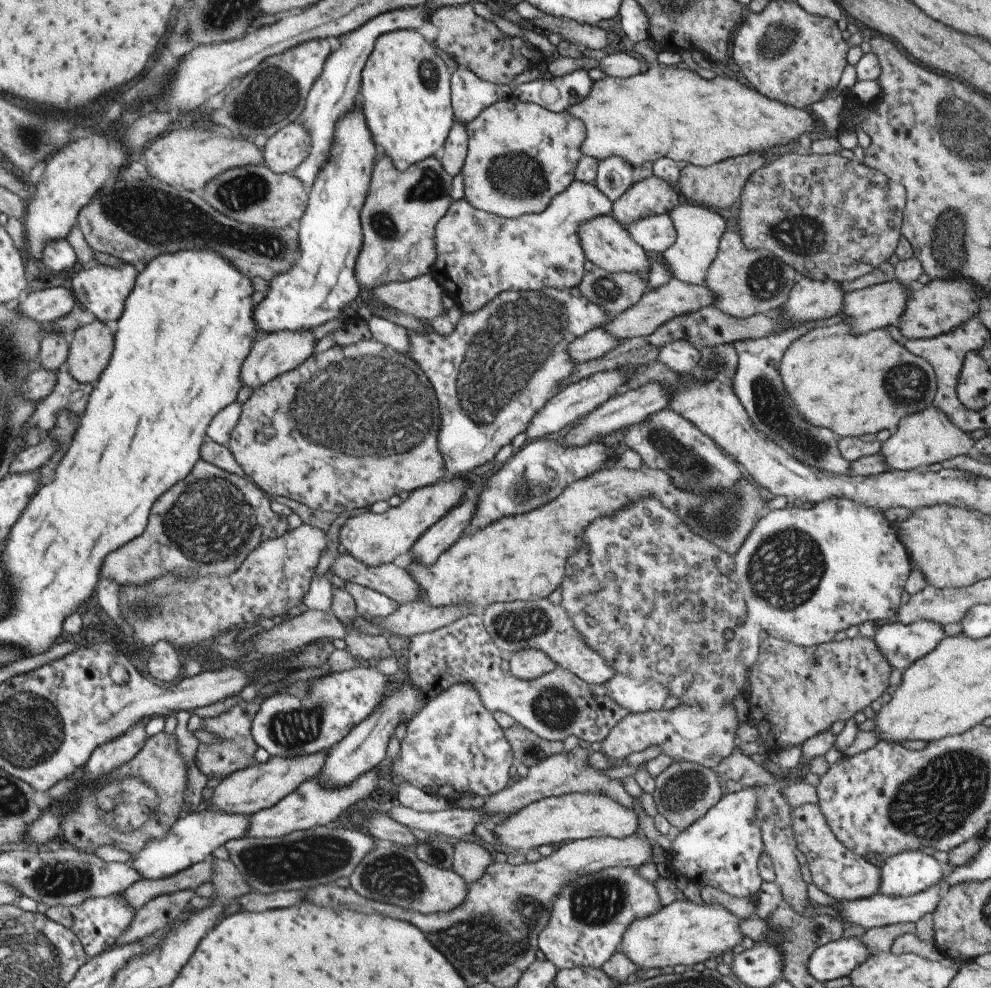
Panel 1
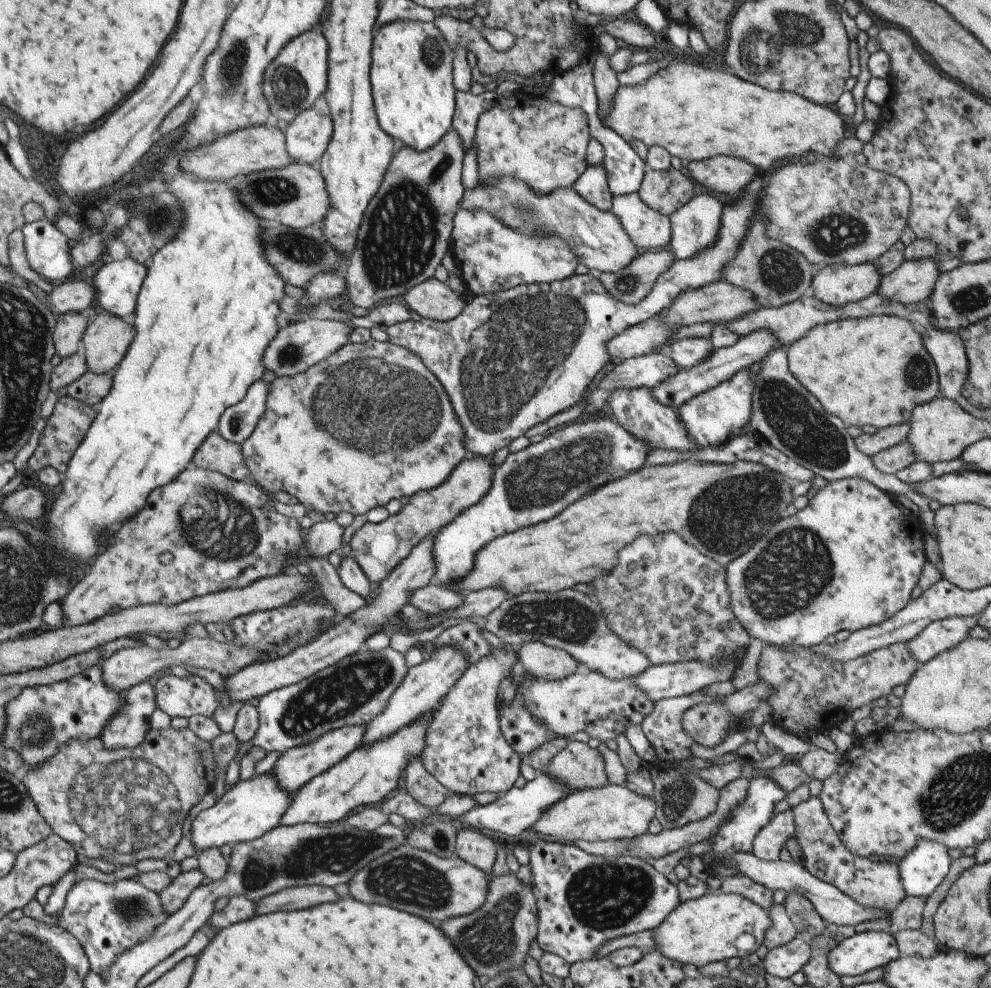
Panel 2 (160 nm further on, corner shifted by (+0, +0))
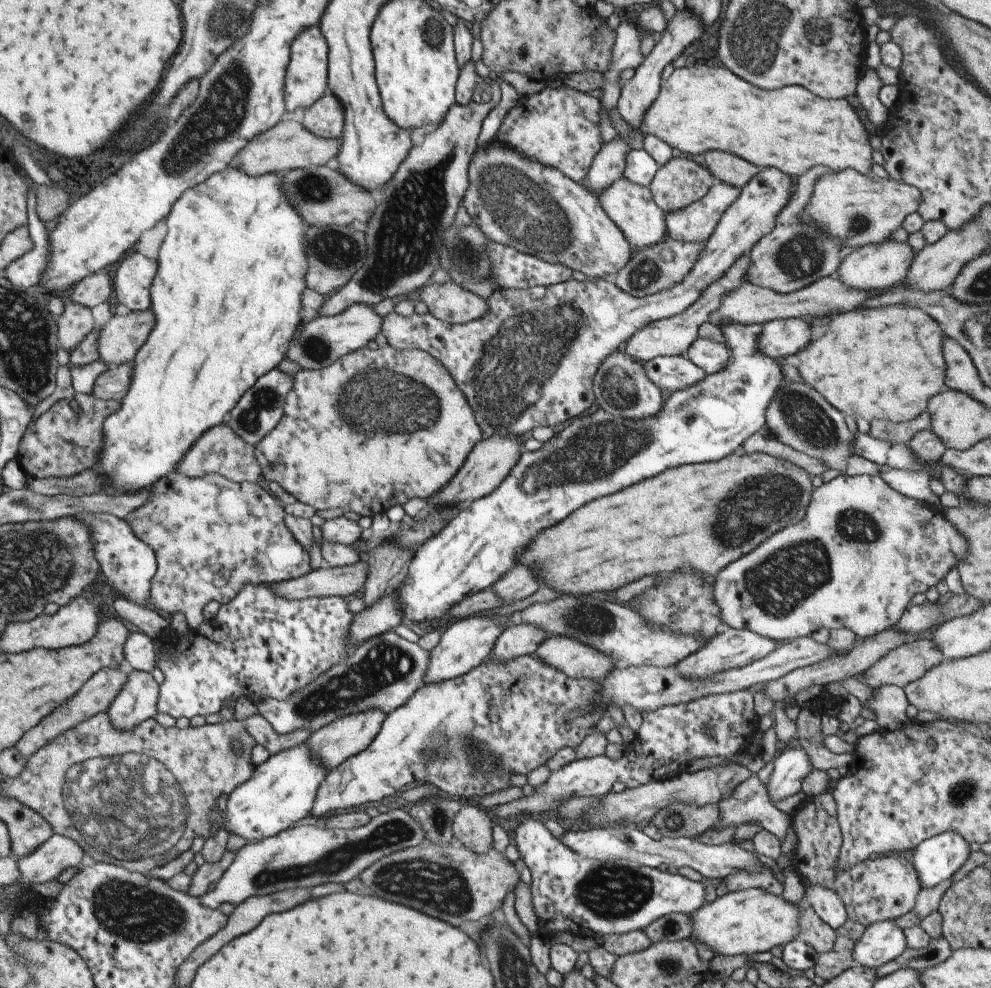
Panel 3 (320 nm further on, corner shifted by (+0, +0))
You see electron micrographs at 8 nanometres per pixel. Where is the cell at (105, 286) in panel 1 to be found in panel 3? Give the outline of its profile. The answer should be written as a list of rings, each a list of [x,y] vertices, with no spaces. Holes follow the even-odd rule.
[[[133,252],[123,258],[112,280],[117,303],[123,304],[130,311],[149,309],[151,281],[157,271],[157,261],[140,253]]]

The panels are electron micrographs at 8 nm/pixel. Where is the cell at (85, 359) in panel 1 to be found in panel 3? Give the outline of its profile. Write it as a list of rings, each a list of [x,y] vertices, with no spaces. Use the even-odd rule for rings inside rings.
[[[149,309],[113,315],[100,328],[96,338],[99,359],[108,366],[131,362],[153,328],[153,322],[155,320]]]

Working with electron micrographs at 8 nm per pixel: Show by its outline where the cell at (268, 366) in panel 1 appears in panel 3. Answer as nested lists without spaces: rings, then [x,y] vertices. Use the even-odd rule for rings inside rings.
[[[353,303],[351,306],[343,309],[343,312],[333,315],[332,317],[317,317],[307,324],[299,326],[294,338],[290,340],[290,347],[286,356],[293,362],[297,362],[302,369],[320,369],[322,366],[333,364],[335,360],[349,353],[358,351],[359,348],[365,347],[369,340],[375,340],[376,335],[380,334],[382,318],[373,311],[373,306],[365,303]]]

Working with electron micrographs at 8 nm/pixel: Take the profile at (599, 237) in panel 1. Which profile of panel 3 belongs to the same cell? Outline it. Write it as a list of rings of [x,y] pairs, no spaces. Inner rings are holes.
[[[492,138],[484,147],[477,147],[468,164],[467,180],[462,204],[472,223],[478,225],[491,241],[554,265],[579,270],[587,279],[611,279],[630,259],[629,243],[609,220],[593,192],[561,174],[556,168],[528,159],[505,143]]]

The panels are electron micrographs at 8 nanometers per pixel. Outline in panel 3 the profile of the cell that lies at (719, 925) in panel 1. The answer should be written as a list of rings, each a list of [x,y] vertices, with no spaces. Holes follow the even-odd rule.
[[[762,888],[729,891],[716,897],[710,904],[703,903],[690,915],[692,932],[689,938],[703,942],[721,955],[749,955],[767,952],[773,946],[783,946],[797,938],[800,926],[799,903],[785,901],[781,895]]]

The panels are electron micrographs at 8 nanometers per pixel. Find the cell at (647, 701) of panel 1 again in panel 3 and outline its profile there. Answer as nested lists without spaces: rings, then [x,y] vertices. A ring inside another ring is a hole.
[[[729,627],[719,630],[697,652],[686,656],[675,666],[684,677],[708,677],[722,670],[739,668],[748,665],[754,660],[760,659],[774,651],[781,642],[765,638],[747,629],[730,629]]]

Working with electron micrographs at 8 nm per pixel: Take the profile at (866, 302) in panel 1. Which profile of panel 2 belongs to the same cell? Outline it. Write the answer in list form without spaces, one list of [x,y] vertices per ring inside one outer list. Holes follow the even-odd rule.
[[[937,254],[933,255],[933,257],[921,257],[920,259],[905,259],[901,261],[901,264],[895,270],[882,276],[879,288],[875,290],[875,294],[883,296],[883,300],[899,302],[899,304],[916,304],[928,299],[931,292],[933,292],[935,279],[940,273],[935,263],[936,258]]]

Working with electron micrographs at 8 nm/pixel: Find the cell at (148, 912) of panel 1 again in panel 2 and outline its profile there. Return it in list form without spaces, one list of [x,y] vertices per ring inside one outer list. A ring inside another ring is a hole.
[[[198,869],[182,872],[175,879],[171,879],[171,883],[157,893],[165,916],[175,913],[189,894],[200,886],[201,880],[203,880],[203,874]]]

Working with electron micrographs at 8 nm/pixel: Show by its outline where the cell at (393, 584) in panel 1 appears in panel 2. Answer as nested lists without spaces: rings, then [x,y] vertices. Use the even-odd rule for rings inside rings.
[[[431,582],[422,588],[413,590],[409,594],[407,605],[428,614],[443,614],[443,612],[453,612],[457,606],[461,606],[463,598],[464,594]]]

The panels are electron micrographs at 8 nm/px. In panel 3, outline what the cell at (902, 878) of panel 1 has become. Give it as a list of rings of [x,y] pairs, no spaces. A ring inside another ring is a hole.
[[[945,831],[920,842],[913,850],[913,861],[920,886],[932,887],[962,866],[969,856],[969,843],[953,831]]]

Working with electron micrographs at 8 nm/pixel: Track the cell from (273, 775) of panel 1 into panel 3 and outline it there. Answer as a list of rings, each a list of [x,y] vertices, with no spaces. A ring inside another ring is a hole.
[[[376,708],[346,714],[311,733],[305,744],[310,748],[312,753],[315,753],[320,758],[322,765],[326,768],[326,772],[327,770],[330,771],[332,768],[339,766],[347,757],[353,756],[364,748],[367,748],[375,738],[377,732],[379,732],[381,723],[385,717],[386,714]]]

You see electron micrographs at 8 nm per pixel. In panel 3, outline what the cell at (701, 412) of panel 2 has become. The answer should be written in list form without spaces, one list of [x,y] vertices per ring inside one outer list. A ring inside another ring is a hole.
[[[723,321],[719,326],[720,334],[726,346],[730,351],[729,364],[725,365],[720,371],[707,375],[702,381],[691,385],[689,388],[675,391],[662,402],[662,408],[655,416],[650,416],[641,420],[622,419],[614,417],[604,410],[598,409],[589,415],[579,415],[565,423],[559,432],[556,432],[547,442],[541,444],[541,447],[535,451],[525,451],[515,463],[515,466],[507,473],[507,476],[494,488],[487,496],[472,500],[462,505],[452,516],[452,519],[430,539],[427,539],[415,552],[412,552],[410,561],[406,568],[406,573],[401,580],[394,585],[394,598],[400,608],[400,616],[405,620],[416,622],[418,624],[428,624],[441,622],[441,618],[450,610],[454,604],[457,604],[463,597],[467,595],[485,590],[496,583],[500,578],[511,570],[518,559],[526,552],[526,548],[532,540],[546,528],[553,527],[559,521],[569,516],[574,510],[582,507],[584,504],[590,503],[592,500],[613,494],[614,492],[630,487],[632,484],[641,482],[642,480],[657,476],[659,473],[666,471],[668,468],[678,467],[681,465],[690,465],[693,463],[706,463],[719,460],[728,454],[739,451],[743,442],[753,433],[764,427],[765,411],[776,396],[776,391],[784,384],[783,375],[781,375],[781,365],[775,359],[764,355],[759,348],[758,339],[760,335],[761,325],[757,323],[739,324],[731,321]]]

